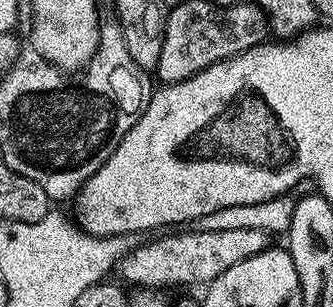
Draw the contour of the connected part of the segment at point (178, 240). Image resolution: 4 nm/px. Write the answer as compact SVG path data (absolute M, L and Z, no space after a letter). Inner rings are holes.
M192 228L187 231L171 231L159 235L156 241L144 240L136 249L122 257L117 266L118 280L131 287L163 291L166 285L206 286L217 279L229 267L253 259L261 251L272 248L272 234L256 228L236 228L231 231L203 231Z

